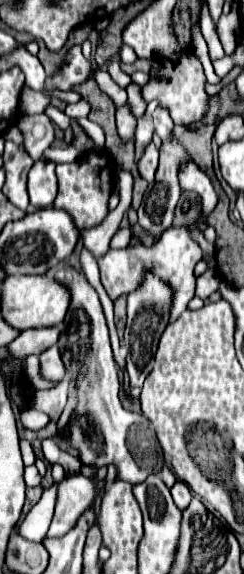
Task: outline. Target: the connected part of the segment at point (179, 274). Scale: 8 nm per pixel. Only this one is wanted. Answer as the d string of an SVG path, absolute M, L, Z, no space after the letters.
M185 226L165 230L159 242L153 246L145 244L133 244L123 250L109 250L105 256L99 258L99 272L101 272L101 284L107 292L107 296L115 302L119 296L127 296L135 292L143 284L143 276L149 270L157 278L161 278L165 284L173 290L173 302L171 302L171 322L177 320L185 310L189 300L195 296L195 264L203 258L203 250L191 240L189 230Z

